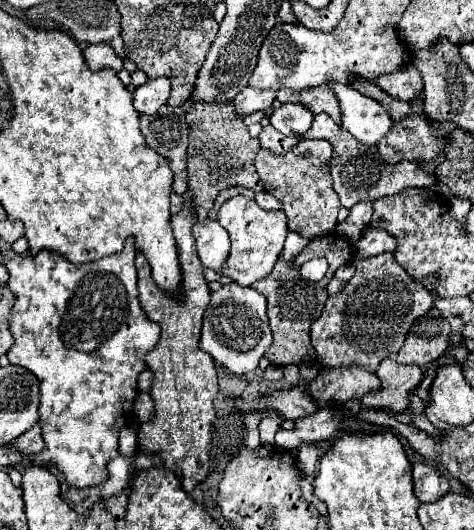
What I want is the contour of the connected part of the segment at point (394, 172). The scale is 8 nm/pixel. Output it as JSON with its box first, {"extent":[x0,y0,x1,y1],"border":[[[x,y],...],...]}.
{"extent":[305,114,437,208],"border":[[[317,114],[317,116],[313,118],[313,126],[309,128],[309,132],[305,132],[305,138],[307,138],[307,134],[319,134],[319,138],[323,138],[323,140],[327,140],[327,142],[333,144],[333,156],[331,156],[331,164],[329,164],[329,166],[331,166],[331,178],[333,178],[333,190],[339,194],[341,204],[343,204],[345,208],[351,208],[351,206],[355,206],[355,204],[361,202],[361,200],[371,200],[371,202],[373,202],[373,200],[383,198],[383,196],[389,196],[389,194],[399,194],[401,190],[405,190],[405,188],[409,187],[431,188],[431,190],[437,188],[437,186],[435,186],[435,176],[429,174],[429,172],[425,172],[419,164],[408,160],[399,162],[399,164],[387,164],[387,162],[379,156],[379,152],[377,152],[375,146],[365,146],[365,144],[361,144],[361,142],[355,140],[347,130],[343,130],[341,126],[337,126],[337,124],[333,122],[333,118],[329,118],[327,114]]]}

